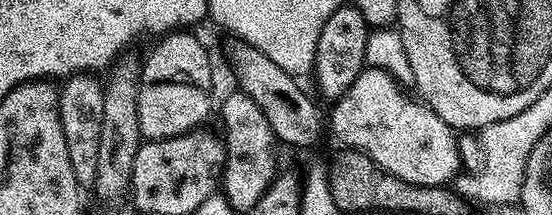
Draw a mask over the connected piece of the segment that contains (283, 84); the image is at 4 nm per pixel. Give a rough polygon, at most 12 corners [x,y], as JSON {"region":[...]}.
{"region":[[235,40],[237,88],[283,146],[324,133],[318,105],[264,51]]}

